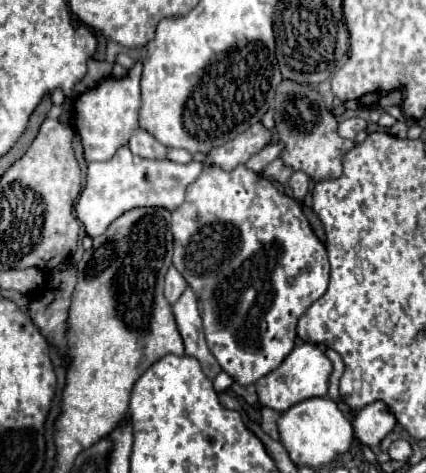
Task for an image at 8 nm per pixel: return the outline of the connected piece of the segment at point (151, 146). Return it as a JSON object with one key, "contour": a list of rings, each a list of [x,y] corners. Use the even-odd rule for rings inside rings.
{"contour":[[[137,129],[129,139],[129,149],[145,159],[167,159],[167,147],[161,145],[153,135],[147,131]]]}

